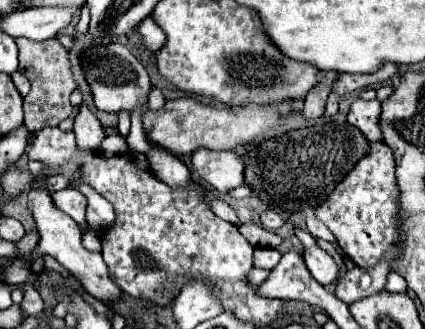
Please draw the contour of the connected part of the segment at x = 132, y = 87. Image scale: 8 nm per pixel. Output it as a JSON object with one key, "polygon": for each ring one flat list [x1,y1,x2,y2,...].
{"polygon":[[107,43,107,45,93,45,81,55,81,67,85,79,93,93,93,103,101,111,119,113,123,109,133,111,141,99,149,93,151,81,143,67,143,63,121,43]]}

